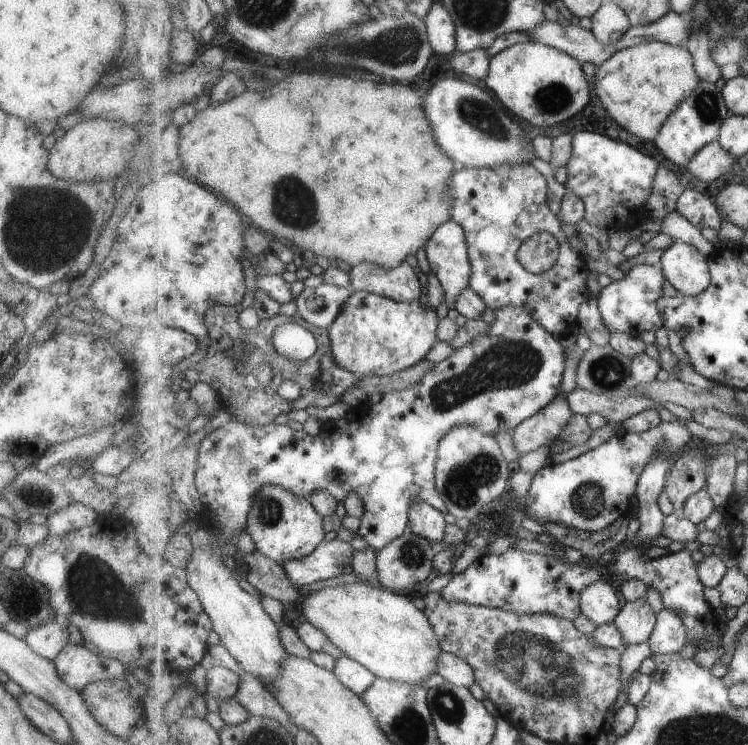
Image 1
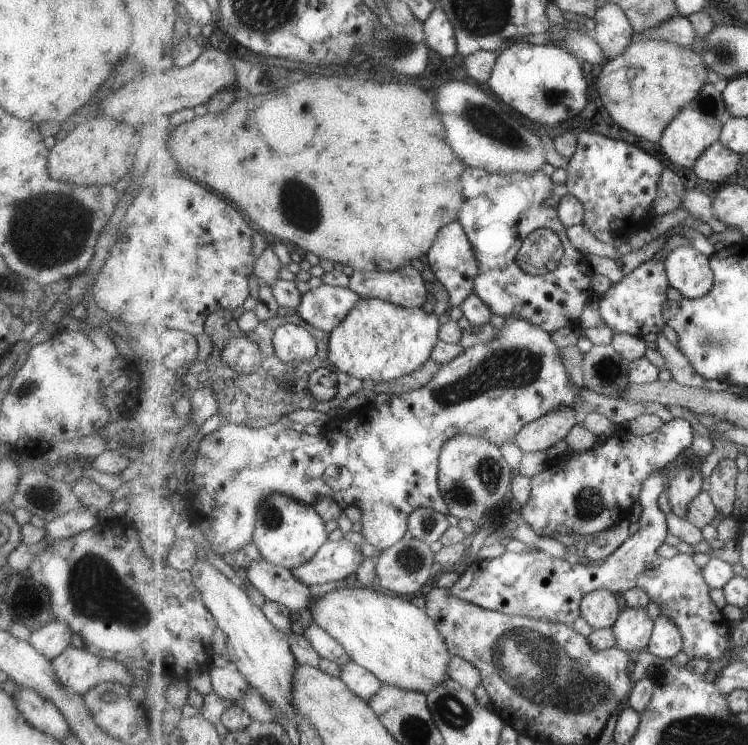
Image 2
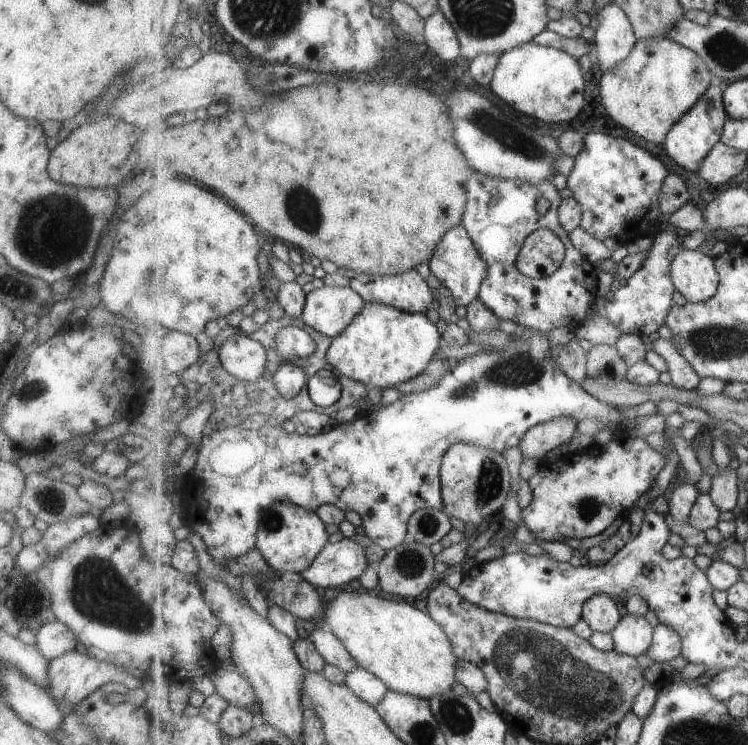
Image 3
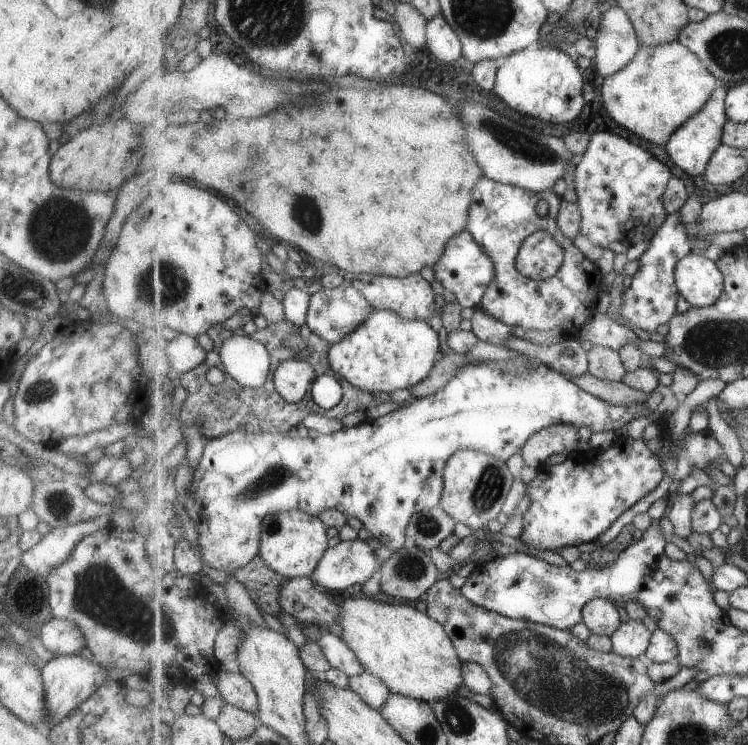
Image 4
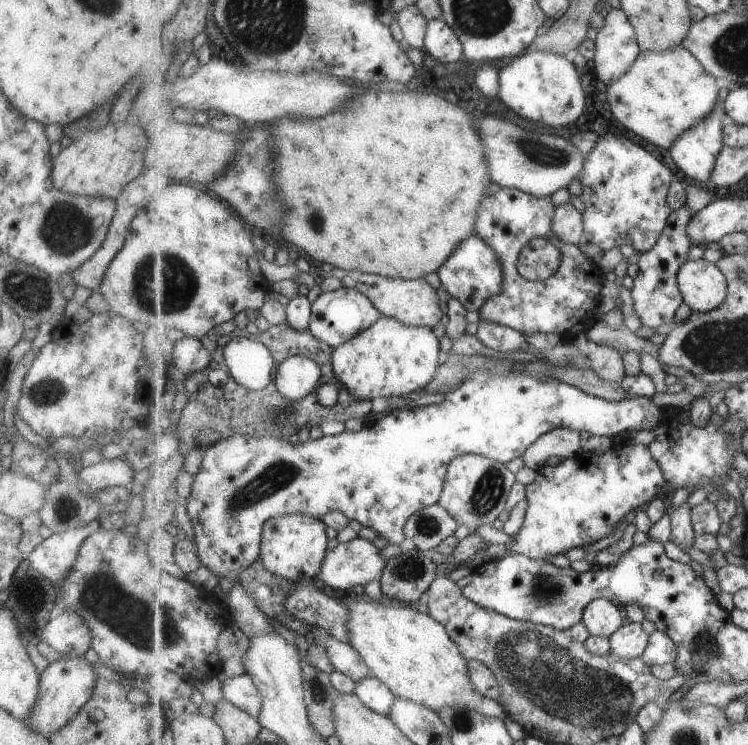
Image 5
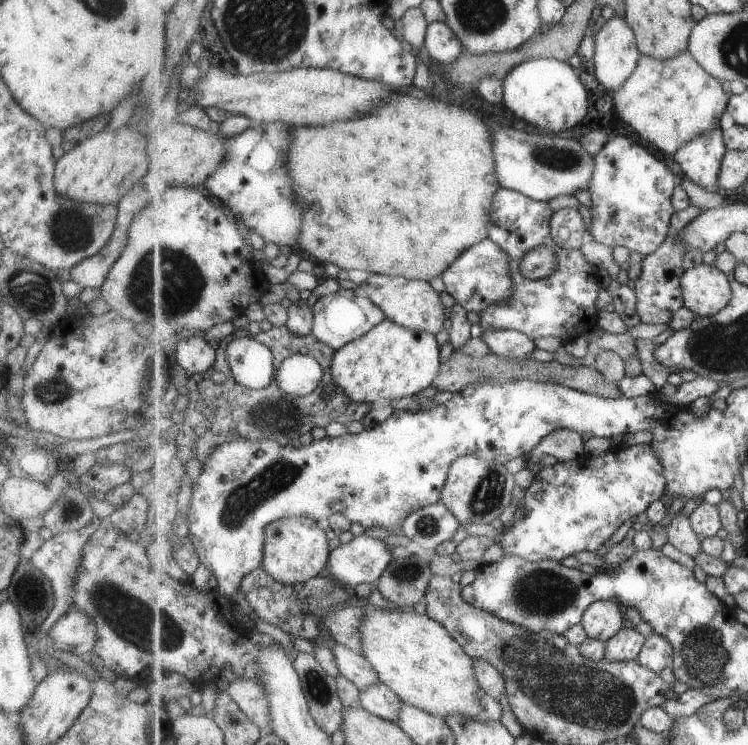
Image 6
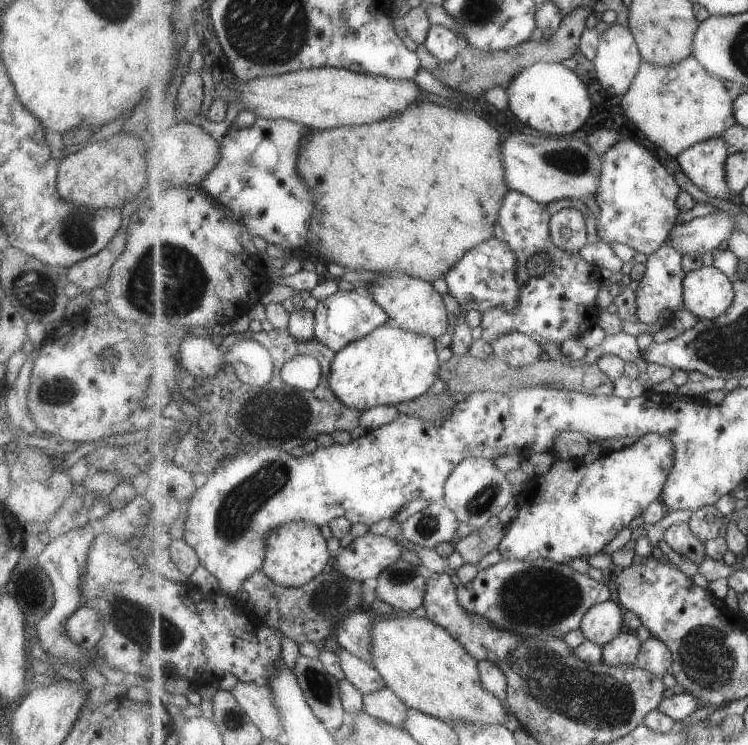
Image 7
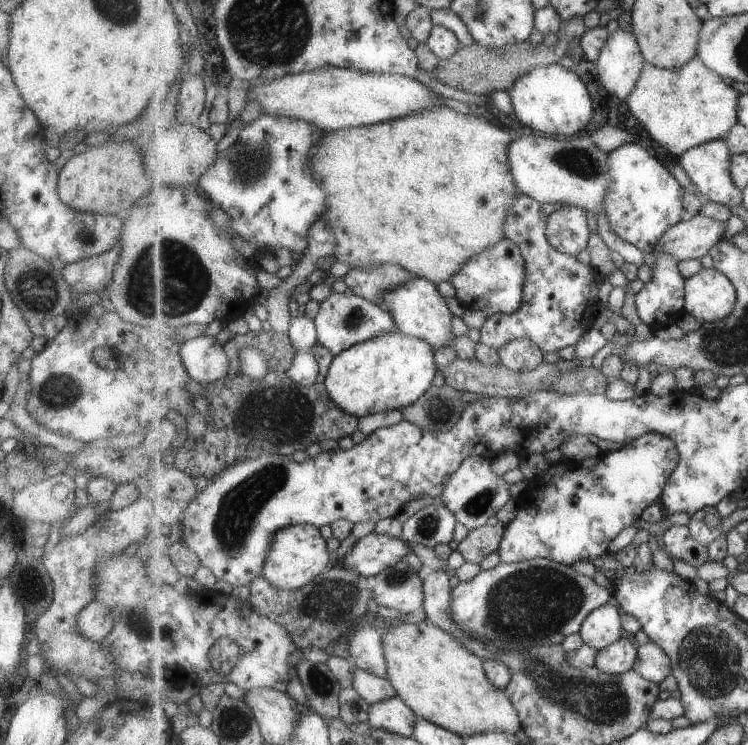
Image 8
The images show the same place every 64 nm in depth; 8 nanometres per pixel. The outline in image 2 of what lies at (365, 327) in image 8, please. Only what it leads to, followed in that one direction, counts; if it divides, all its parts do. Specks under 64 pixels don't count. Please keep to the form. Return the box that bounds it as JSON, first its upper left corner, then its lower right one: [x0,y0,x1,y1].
[297,283,361,334]

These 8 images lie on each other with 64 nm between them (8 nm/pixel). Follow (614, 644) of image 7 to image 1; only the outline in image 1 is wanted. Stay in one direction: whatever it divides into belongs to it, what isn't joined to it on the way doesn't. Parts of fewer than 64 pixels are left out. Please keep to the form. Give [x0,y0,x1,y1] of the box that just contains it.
[615,598,657,646]

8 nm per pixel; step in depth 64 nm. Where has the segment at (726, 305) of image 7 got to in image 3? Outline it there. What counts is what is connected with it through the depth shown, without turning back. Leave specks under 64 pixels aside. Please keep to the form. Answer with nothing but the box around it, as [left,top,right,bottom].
[671,250,721,302]

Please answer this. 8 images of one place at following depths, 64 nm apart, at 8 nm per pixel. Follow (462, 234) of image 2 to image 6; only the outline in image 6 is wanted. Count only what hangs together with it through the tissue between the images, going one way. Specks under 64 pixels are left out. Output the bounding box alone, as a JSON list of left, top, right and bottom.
[442,239,513,313]

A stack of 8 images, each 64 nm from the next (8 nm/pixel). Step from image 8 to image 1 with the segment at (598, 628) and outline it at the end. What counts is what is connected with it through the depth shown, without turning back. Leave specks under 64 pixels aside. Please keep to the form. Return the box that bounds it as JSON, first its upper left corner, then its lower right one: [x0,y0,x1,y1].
[581,578,621,626]

